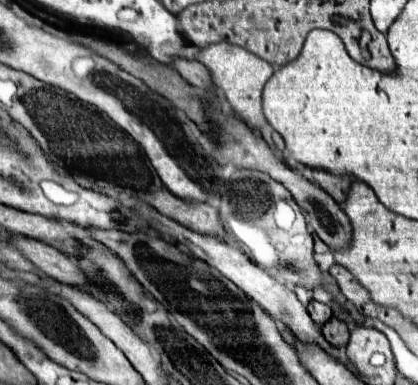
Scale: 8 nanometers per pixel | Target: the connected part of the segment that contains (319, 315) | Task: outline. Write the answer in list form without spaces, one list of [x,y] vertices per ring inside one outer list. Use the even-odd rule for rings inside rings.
[[[315,299],[307,305],[307,311],[309,311],[311,319],[313,319],[317,325],[323,325],[325,321],[329,321],[329,319],[331,319],[331,309],[329,309],[327,305],[323,305],[323,303],[319,303],[319,301],[315,301]]]

